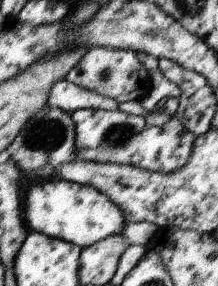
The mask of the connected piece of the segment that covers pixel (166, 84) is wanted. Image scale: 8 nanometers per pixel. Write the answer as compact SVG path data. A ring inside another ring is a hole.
M137 53L137 55L149 74L149 93L141 100L141 105L146 112L154 112L160 100L178 98L182 94L180 87L162 74L159 69L159 60L155 56L146 53Z

